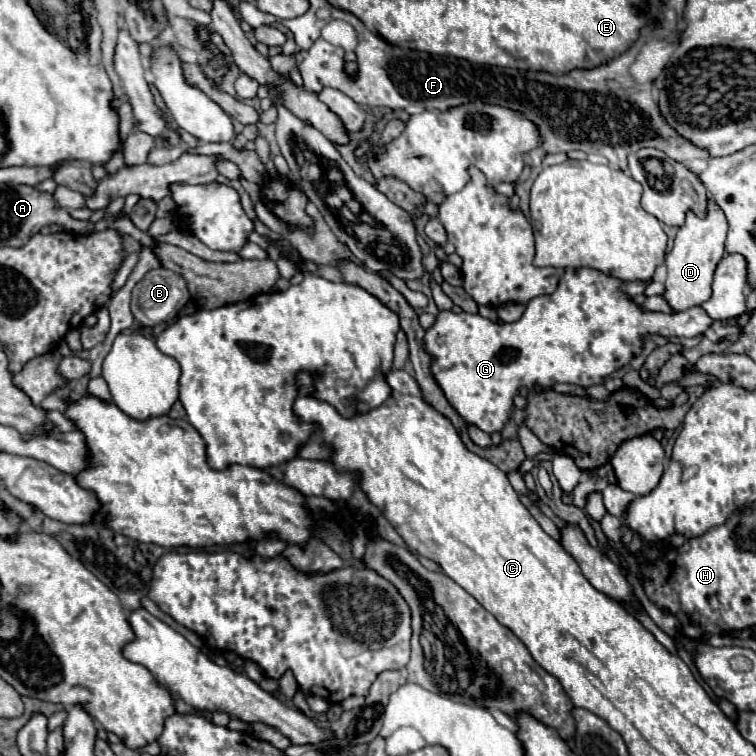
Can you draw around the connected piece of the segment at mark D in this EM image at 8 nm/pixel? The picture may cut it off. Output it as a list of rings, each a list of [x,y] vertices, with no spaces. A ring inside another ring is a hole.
[[[712,198],[708,200],[708,216],[706,218],[696,218],[696,214],[692,214],[692,212],[686,214],[686,224],[678,230],[674,248],[666,254],[668,278],[664,282],[666,290],[662,296],[674,312],[688,310],[692,306],[700,306],[702,302],[706,302],[710,298],[712,274],[724,256],[726,232],[728,232],[728,222]]]

